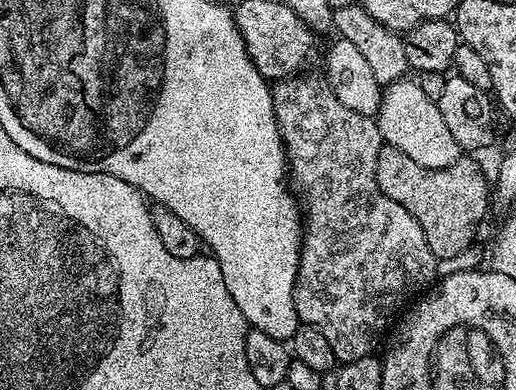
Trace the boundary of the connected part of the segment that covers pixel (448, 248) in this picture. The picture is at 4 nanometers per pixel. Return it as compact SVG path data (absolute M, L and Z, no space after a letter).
M391 146L381 147L378 154L376 181L382 194L394 198L398 206L406 206L418 226L422 226L422 234L426 234L426 242L437 260L454 258L454 254L473 247L472 239L488 212L488 200L490 204L489 177L484 177L478 161L460 159L453 159L449 168L440 168L444 166L418 166L402 150Z

